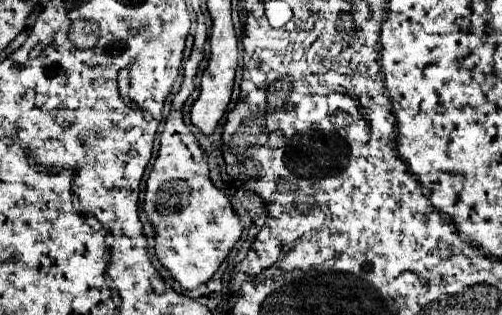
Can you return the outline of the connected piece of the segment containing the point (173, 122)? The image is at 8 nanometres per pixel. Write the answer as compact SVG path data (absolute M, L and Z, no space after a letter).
M203 22L197 24L195 32L197 48L193 48L193 52L197 54L191 54L184 65L180 87L183 90L177 92L171 102L171 112L161 134L159 154L153 170L149 172L145 192L145 212L157 228L155 254L159 262L173 274L173 278L187 290L205 284L219 270L221 262L229 256L243 232L243 222L235 214L229 198L211 182L205 158L195 156L193 150L187 146L189 138L193 136L183 122L183 104L193 94L197 68L203 60L203 44L207 40L207 30Z

